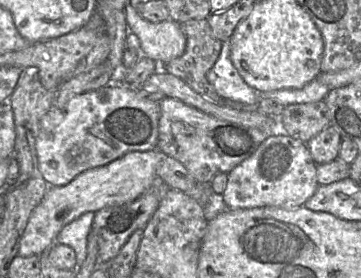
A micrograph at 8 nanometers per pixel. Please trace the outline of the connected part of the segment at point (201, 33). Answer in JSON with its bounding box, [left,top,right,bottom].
[164,20,257,111]

